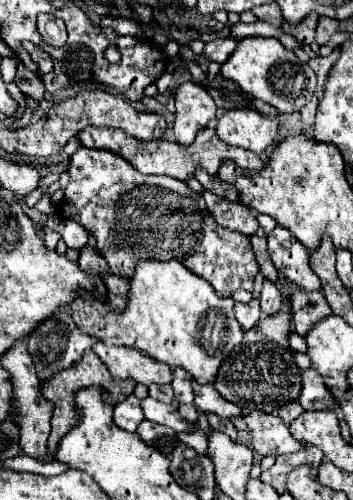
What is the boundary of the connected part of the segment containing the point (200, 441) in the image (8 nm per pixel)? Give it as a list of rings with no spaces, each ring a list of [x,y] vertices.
[[[195,427],[195,431],[183,431],[183,433],[179,433],[179,441],[185,443],[185,445],[189,445],[191,449],[195,449],[197,453],[205,455],[205,451],[207,451],[207,437],[205,437],[205,433],[199,427]]]

